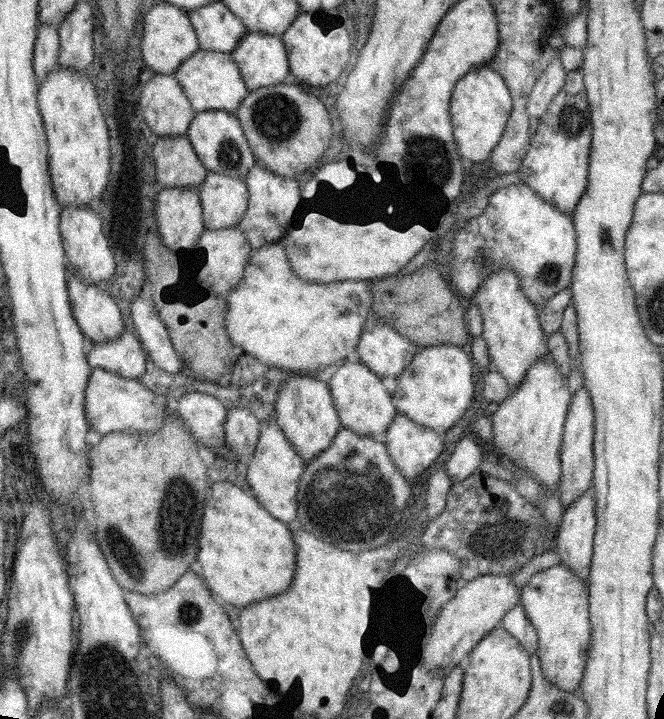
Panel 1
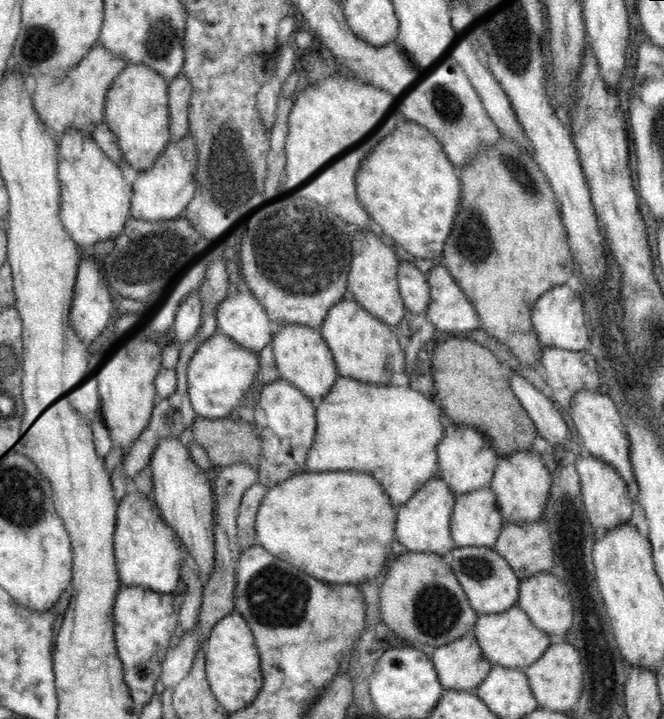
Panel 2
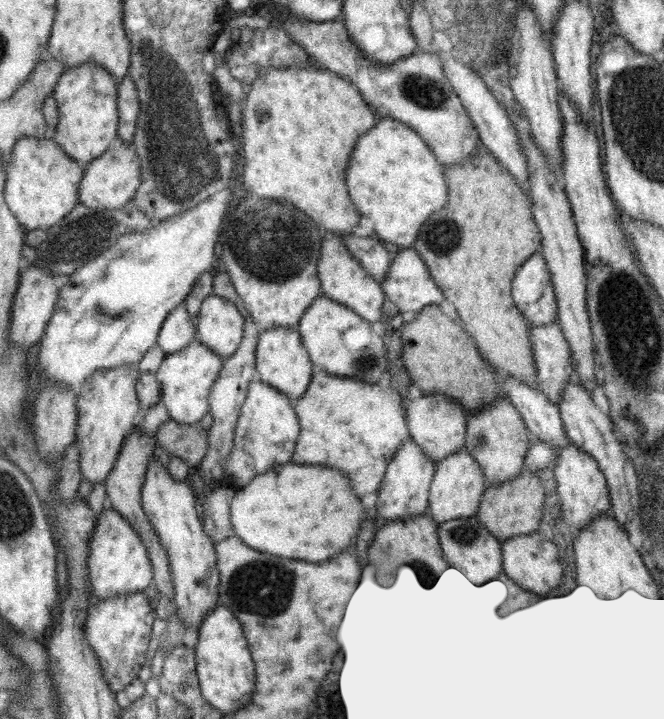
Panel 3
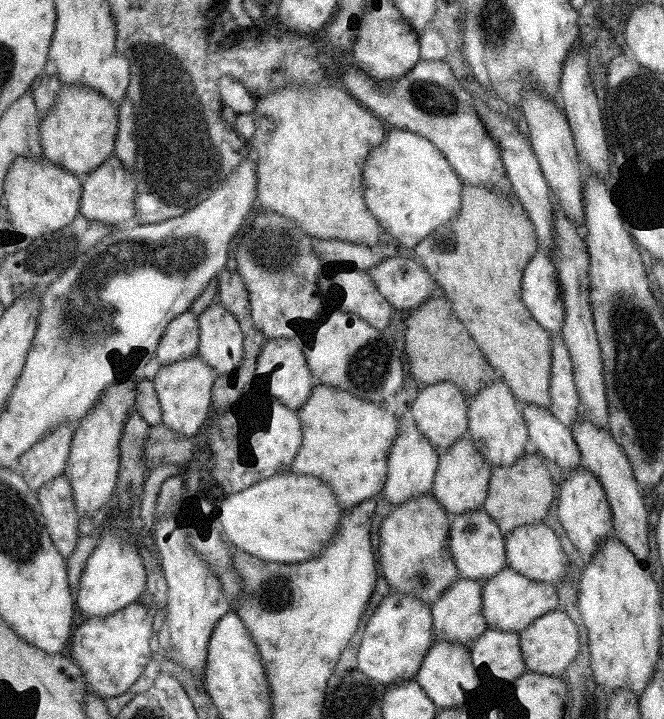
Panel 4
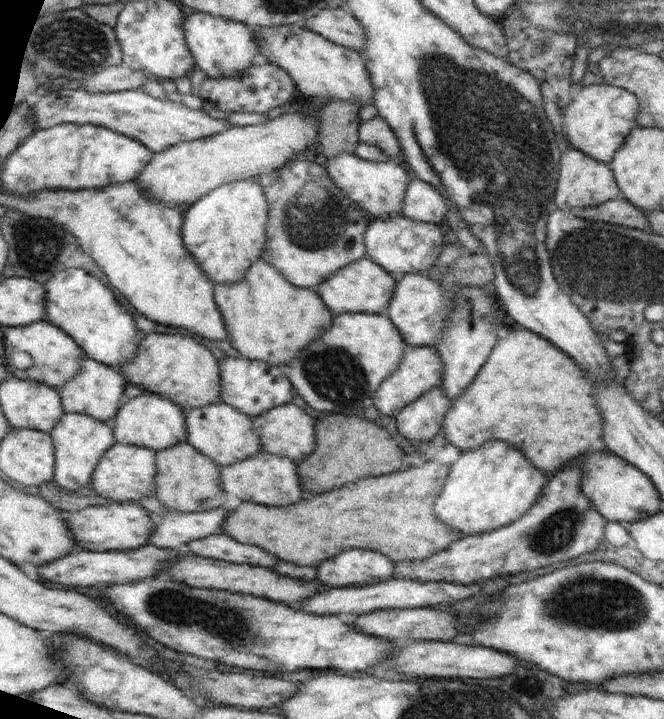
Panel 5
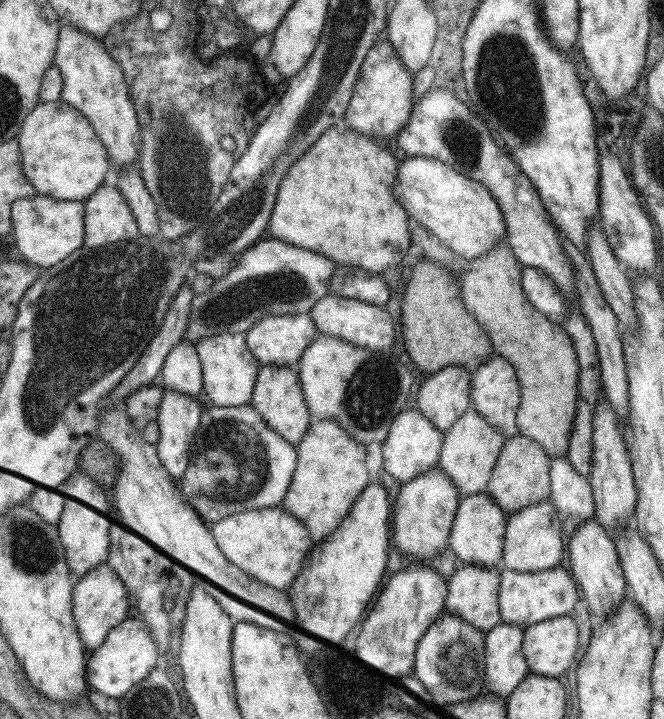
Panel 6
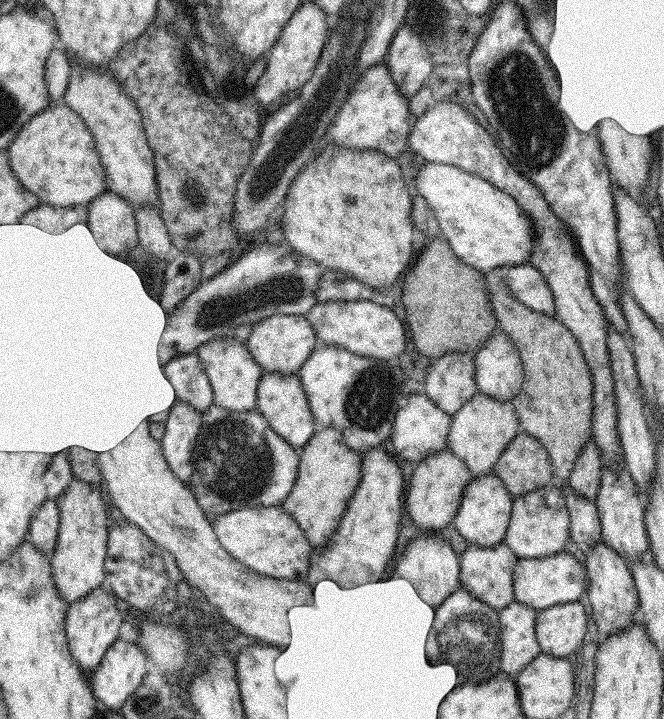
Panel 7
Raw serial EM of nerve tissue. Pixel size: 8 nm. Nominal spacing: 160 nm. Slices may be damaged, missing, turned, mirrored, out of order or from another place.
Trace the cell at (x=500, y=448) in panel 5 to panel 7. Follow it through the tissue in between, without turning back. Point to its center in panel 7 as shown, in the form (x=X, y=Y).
(x=486, y=228)

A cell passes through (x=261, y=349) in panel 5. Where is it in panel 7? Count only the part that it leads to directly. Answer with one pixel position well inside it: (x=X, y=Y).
(x=328, y=472)

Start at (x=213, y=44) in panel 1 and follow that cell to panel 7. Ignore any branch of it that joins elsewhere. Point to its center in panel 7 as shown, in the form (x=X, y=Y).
(x=519, y=647)

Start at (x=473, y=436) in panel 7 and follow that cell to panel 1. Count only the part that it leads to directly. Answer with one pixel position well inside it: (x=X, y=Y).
(x=224, y=199)

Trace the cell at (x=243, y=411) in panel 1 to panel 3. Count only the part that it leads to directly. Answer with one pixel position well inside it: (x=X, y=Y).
(x=374, y=260)

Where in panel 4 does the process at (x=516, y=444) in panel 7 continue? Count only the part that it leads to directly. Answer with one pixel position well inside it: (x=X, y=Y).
(x=522, y=494)

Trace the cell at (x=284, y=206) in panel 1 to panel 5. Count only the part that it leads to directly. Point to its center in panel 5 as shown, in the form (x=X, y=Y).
(x=251, y=387)

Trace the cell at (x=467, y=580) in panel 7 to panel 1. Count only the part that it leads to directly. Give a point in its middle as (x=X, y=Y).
(x=261, y=61)

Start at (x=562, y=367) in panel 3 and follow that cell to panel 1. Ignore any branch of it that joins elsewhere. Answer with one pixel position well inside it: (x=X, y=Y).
(x=125, y=357)

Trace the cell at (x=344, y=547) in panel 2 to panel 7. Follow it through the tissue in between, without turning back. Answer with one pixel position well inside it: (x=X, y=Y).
(x=268, y=540)

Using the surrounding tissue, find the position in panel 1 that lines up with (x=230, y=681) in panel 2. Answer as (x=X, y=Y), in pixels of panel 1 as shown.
(x=484, y=84)

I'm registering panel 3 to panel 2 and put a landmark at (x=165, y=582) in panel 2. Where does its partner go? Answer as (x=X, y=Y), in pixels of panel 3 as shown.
(x=146, y=573)

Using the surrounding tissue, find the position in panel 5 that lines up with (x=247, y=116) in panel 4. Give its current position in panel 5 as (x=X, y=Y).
(x=622, y=343)

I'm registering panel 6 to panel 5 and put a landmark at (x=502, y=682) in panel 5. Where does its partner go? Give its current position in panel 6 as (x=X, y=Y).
(x=606, y=117)

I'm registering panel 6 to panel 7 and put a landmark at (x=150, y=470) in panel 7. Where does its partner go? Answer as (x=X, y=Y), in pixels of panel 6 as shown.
(x=146, y=478)

